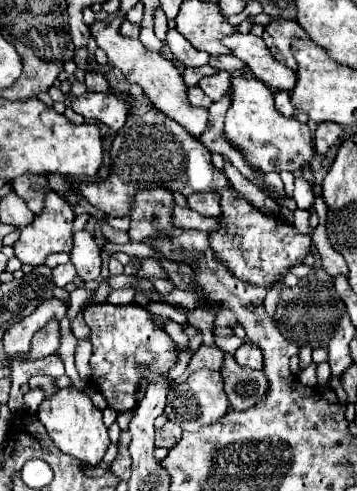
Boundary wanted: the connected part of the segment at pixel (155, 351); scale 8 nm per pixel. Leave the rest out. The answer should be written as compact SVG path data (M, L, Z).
M95 304L85 310L85 322L91 328L91 344L93 344L93 356L91 356L91 382L101 390L101 394L107 398L109 408L117 412L127 412L137 406L135 390L139 386L141 376L135 372L137 362L149 364L153 370L169 370L177 360L175 342L171 336L159 328L153 320L153 314L141 306L141 304Z

